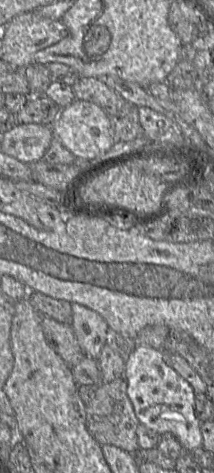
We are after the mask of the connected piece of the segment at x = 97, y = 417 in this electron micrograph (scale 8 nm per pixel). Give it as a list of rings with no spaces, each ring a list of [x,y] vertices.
[[[124,377],[97,385],[92,399],[86,404],[86,426],[89,433],[100,445],[114,445],[128,453],[135,454],[139,449],[136,430],[140,424],[133,405],[127,395],[127,382]]]

